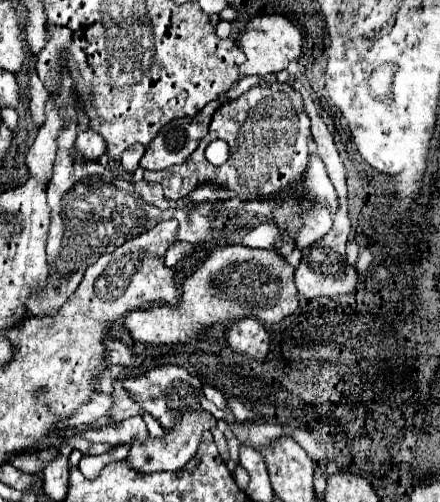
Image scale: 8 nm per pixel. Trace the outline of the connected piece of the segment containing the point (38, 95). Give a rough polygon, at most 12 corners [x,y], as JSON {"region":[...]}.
{"region":[[38,75],[30,77],[30,113],[36,127],[44,121],[50,97]]}

